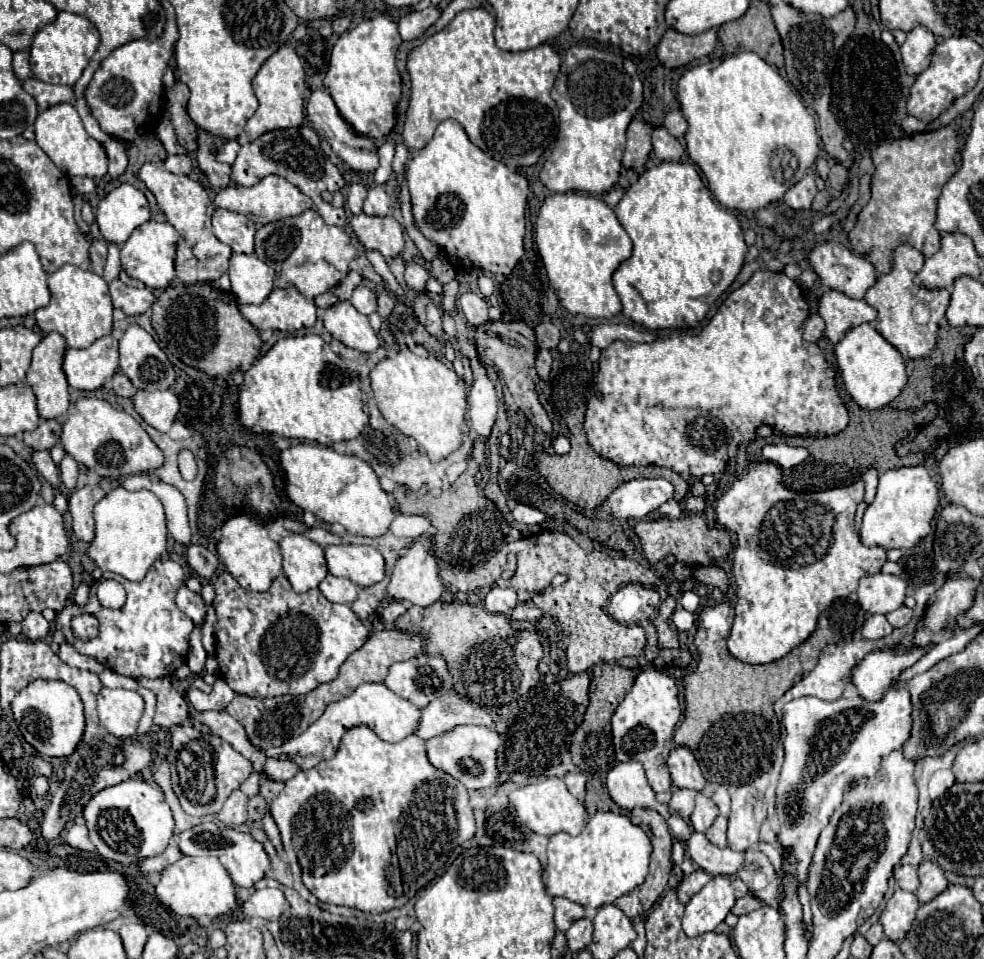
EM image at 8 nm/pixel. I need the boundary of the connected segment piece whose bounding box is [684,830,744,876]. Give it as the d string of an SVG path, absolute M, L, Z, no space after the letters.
M690 830L688 838L684 840L684 846L690 860L712 876L718 874L732 876L738 872L744 860L742 852L734 852L730 848L718 848L706 838L706 834L700 834L696 830Z

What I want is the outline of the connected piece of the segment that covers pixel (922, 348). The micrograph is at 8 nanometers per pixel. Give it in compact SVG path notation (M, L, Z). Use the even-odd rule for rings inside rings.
M902 244L894 252L894 270L886 276L880 276L876 284L866 292L866 302L878 310L874 328L902 354L908 358L924 358L932 352L936 344L938 322L944 318L950 304L950 292L946 288L928 290L916 286L914 278L924 266L924 254L914 246Z

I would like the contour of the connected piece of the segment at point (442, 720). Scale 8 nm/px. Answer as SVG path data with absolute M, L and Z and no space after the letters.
M452 692L432 700L422 710L416 736L420 736L422 740L430 740L460 724L478 724L478 726L492 728L494 720L486 710L482 710L470 698L464 698L462 694Z

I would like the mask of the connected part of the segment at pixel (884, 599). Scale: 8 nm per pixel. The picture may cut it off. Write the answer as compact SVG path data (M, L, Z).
M872 574L860 578L858 602L870 614L888 614L904 604L906 582L894 574Z

